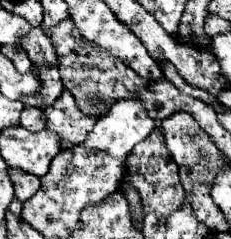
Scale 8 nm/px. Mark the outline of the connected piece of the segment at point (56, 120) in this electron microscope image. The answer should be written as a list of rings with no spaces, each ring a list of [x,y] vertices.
[[[63,91],[61,97],[45,109],[45,115],[47,129],[59,133],[63,149],[83,143],[87,133],[91,133],[97,123],[97,119],[91,119],[87,117],[87,113],[81,113],[79,105],[75,105],[75,97],[71,97],[71,93],[67,91]]]

